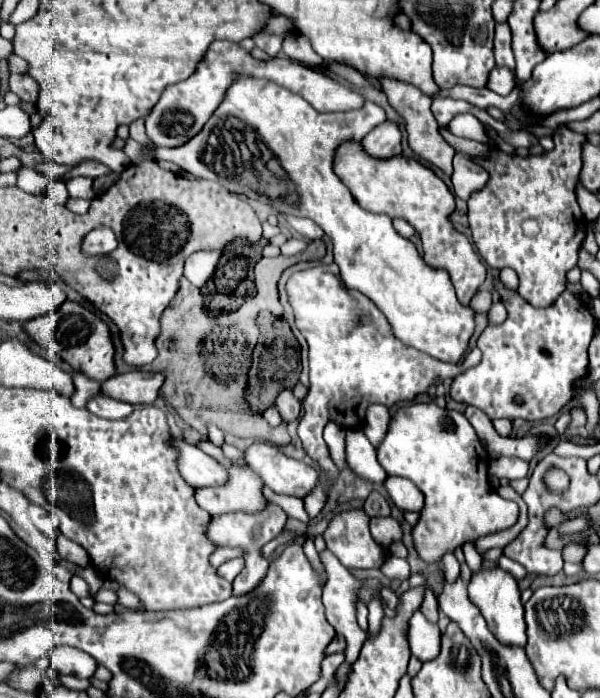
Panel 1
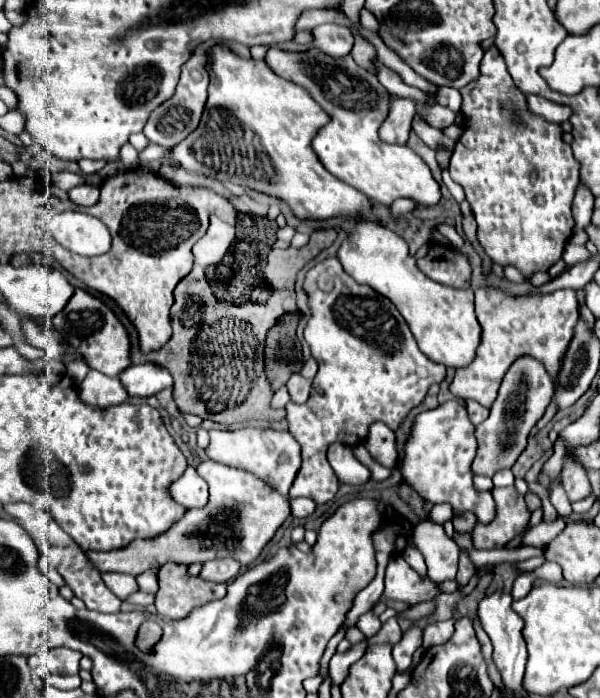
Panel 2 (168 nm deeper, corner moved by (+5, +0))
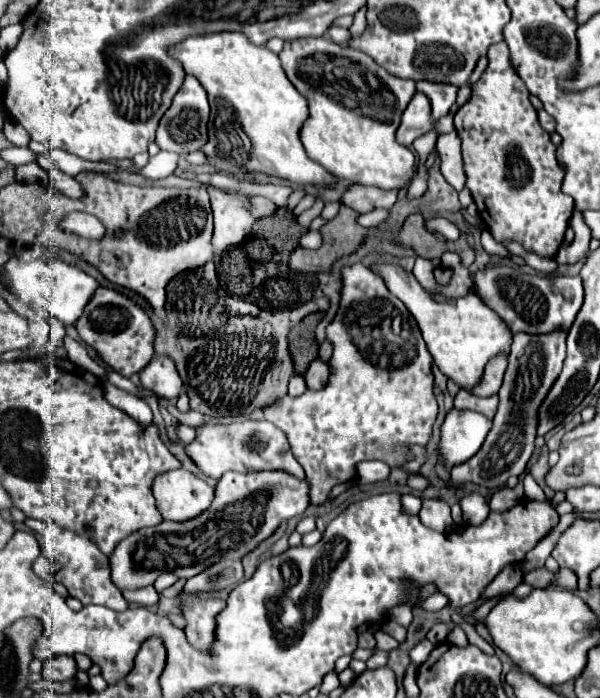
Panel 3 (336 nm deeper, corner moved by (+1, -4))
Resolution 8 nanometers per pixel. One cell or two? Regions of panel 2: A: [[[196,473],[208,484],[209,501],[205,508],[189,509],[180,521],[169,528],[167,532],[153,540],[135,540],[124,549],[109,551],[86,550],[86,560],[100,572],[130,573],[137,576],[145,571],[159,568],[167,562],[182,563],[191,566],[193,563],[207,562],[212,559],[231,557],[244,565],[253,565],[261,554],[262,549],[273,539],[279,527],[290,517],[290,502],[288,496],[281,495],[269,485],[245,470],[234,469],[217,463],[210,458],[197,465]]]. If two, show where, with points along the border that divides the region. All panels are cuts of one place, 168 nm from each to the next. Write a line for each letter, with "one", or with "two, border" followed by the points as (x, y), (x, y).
A: one

